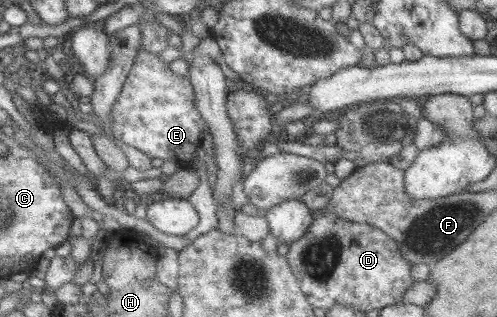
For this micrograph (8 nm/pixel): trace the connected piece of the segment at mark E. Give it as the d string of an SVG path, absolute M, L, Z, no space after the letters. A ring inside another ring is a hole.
M143 45L115 104L113 115L112 133L116 139L136 147L151 158L171 161L179 169L189 169L195 166L195 153L203 145L203 133L210 129L196 106L196 91L189 75L182 76L173 73L169 64L161 59L159 54L151 53L143 48Z

